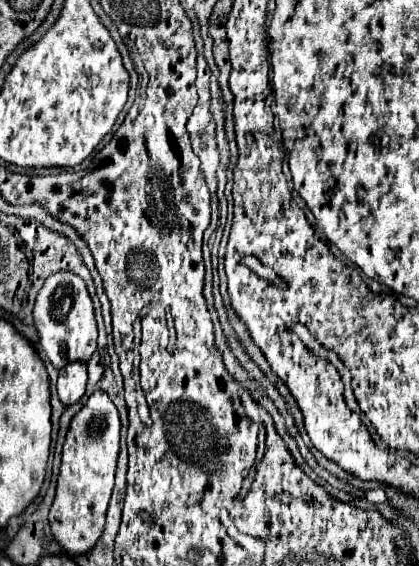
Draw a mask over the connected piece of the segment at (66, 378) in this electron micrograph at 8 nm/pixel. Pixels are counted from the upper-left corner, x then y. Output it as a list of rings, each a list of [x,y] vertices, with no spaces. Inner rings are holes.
[[[85,362],[67,364],[65,368],[59,370],[59,380],[57,380],[59,400],[65,406],[77,404],[85,394],[85,384],[87,384],[87,364]]]

